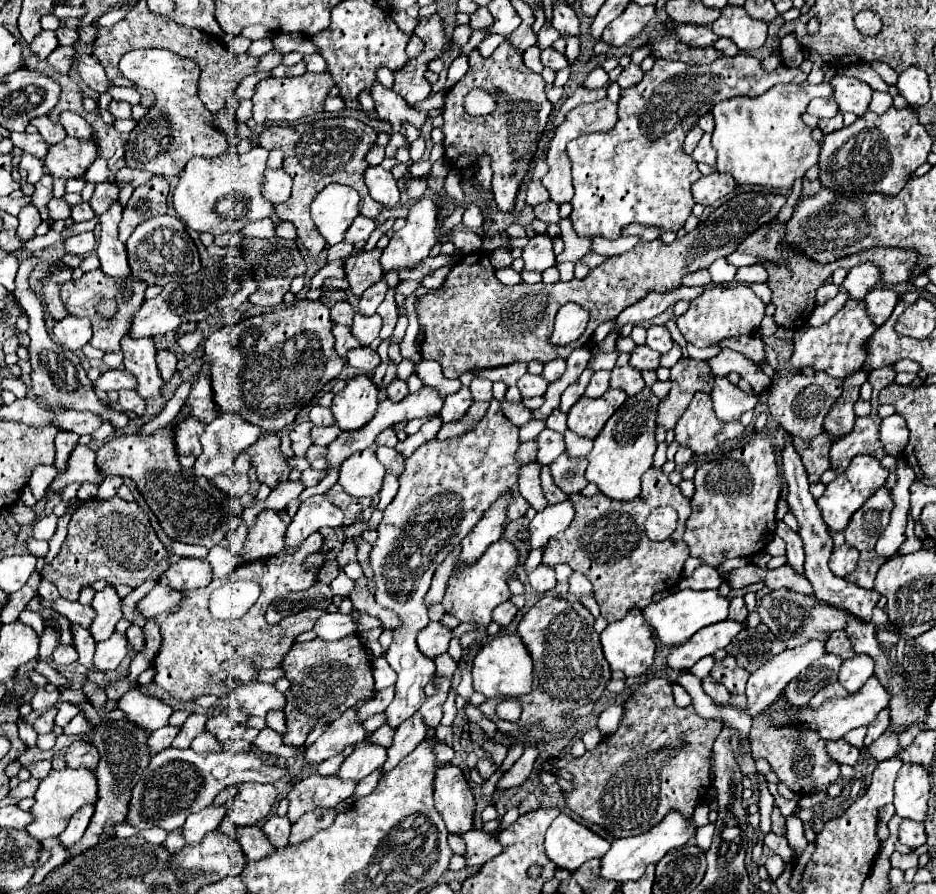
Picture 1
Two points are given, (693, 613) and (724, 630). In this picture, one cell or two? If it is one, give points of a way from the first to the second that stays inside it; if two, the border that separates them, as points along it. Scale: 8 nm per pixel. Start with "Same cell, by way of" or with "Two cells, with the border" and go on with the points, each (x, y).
Two cells, with the border (672, 648), (689, 641), (699, 629), (708, 628), (709, 625), (717, 624), (719, 621), (724, 621), (728, 618)

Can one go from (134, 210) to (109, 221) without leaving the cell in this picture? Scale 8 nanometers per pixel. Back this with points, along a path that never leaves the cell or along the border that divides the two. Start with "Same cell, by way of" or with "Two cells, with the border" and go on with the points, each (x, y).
Two cells, with the border (123, 207), (122, 221), (120, 222), (118, 228), (118, 238), (125, 244)

